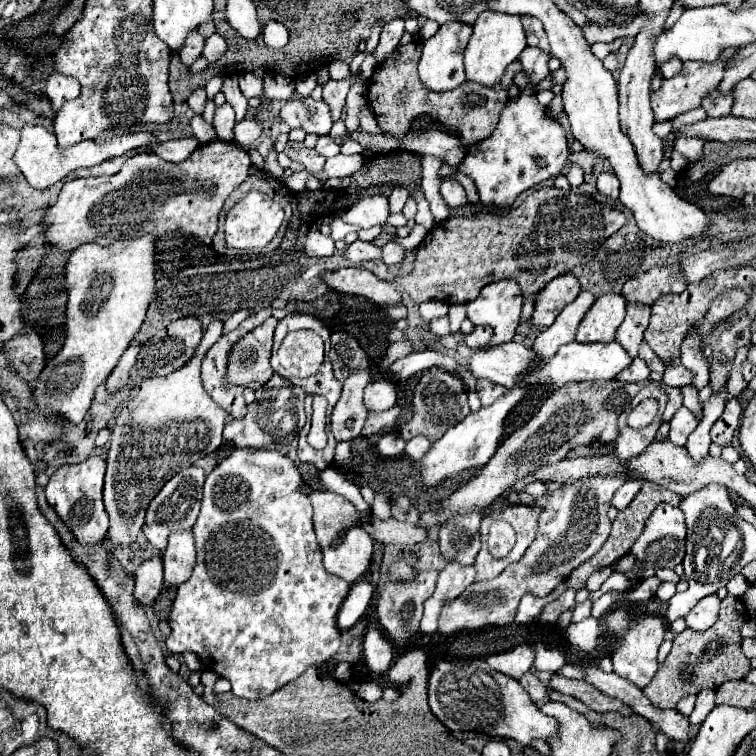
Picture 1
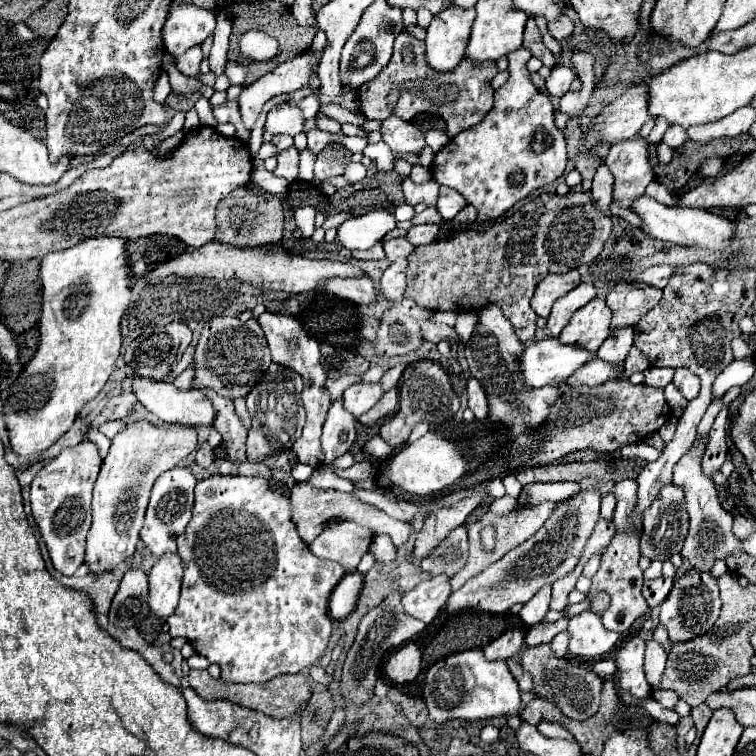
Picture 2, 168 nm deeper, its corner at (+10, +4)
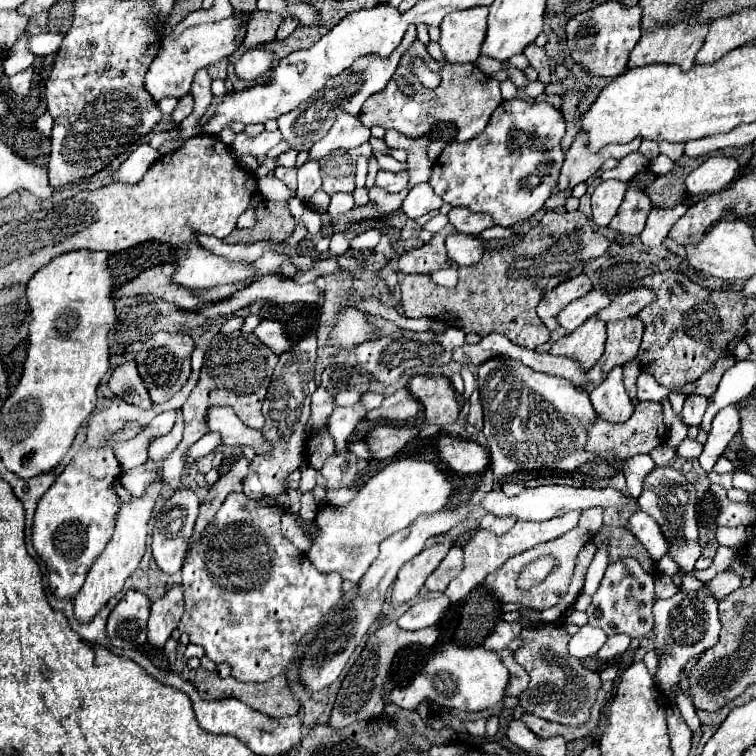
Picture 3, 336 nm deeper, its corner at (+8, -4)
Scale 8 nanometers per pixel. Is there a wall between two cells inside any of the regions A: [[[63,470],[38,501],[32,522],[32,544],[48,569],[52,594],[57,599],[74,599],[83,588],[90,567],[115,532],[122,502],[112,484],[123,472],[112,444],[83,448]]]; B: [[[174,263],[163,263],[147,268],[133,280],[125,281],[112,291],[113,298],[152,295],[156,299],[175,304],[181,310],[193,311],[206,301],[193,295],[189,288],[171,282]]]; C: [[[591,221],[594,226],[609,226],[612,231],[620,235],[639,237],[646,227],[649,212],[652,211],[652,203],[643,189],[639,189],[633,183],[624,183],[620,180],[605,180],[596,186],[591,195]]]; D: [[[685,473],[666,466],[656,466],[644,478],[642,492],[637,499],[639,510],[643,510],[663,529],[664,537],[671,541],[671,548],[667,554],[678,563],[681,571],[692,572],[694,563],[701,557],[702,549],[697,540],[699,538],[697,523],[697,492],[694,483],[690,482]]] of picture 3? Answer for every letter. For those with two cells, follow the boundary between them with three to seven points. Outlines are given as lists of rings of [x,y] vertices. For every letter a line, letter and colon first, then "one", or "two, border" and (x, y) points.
A: one
B: one
C: two, border (627, 183), (624, 197), (609, 225)
D: one

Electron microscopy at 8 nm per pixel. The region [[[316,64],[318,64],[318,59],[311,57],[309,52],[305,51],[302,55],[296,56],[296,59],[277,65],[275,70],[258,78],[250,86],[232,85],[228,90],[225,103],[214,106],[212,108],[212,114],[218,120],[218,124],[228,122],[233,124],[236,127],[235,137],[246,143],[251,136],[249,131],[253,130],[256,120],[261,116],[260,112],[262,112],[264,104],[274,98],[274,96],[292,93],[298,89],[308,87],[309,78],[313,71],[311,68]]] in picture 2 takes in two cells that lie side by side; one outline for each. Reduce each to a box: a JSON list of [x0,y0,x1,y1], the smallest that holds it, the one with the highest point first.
[[238,51,318,131],[212,85,251,143]]

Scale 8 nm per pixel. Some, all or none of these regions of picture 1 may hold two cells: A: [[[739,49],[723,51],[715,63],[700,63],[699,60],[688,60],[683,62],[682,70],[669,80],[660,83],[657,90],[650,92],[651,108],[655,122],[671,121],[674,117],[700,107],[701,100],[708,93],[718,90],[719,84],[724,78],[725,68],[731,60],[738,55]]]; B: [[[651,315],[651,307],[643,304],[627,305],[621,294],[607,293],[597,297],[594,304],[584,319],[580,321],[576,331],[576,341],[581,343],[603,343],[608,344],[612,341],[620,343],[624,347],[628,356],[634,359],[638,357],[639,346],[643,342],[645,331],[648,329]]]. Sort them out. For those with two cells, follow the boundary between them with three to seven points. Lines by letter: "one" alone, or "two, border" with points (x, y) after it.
A: one
B: two, border (627, 305), (625, 316), (615, 331), (615, 340)

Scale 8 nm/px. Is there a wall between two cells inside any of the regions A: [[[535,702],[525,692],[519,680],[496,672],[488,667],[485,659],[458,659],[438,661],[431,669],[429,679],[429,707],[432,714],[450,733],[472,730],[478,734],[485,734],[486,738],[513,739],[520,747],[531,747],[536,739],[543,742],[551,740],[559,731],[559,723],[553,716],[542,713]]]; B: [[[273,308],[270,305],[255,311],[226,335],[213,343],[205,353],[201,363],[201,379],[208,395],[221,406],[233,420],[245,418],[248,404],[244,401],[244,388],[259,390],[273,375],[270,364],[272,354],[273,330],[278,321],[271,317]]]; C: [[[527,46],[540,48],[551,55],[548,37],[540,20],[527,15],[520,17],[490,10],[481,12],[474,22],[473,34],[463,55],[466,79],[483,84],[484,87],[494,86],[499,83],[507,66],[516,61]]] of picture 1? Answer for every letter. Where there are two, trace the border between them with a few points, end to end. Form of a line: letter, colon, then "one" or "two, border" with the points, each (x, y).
A: one
B: two, border (270, 317), (242, 335), (228, 353), (226, 381), (231, 384), (240, 385), (243, 388)
C: two, border (521, 17), (521, 26), (526, 36), (527, 45)

